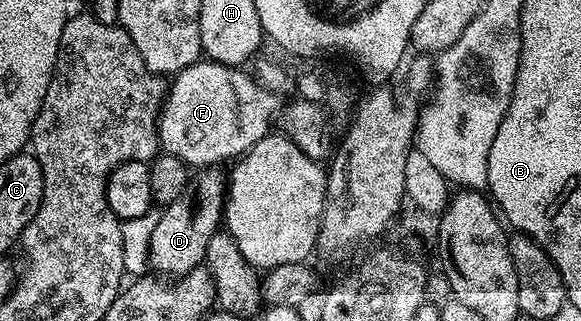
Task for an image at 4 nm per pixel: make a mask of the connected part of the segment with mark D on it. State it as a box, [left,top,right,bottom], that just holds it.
[148,166,227,278]

